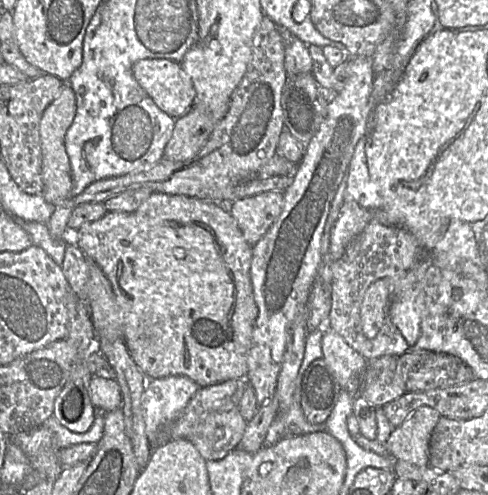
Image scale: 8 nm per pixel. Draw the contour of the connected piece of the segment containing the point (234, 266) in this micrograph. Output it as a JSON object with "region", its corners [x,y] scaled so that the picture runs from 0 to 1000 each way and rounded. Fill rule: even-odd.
{"region":[[[318,388],[293,406],[279,426],[219,428],[207,442],[164,459],[152,471],[152,479],[154,495],[168,505],[178,521],[191,525],[207,541],[223,566],[250,638],[252,683],[266,719],[291,754],[318,766],[379,760],[414,784],[469,768],[504,764],[516,667],[529,632],[512,566],[516,497],[502,485],[484,444],[467,426],[463,408]]]}

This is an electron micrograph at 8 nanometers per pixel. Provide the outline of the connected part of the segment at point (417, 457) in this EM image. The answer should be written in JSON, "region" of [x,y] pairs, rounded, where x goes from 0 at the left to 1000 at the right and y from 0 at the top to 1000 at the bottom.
{"region":[[[857,824],[789,893],[797,921],[852,941],[879,941],[881,883],[902,842],[889,824]]]}

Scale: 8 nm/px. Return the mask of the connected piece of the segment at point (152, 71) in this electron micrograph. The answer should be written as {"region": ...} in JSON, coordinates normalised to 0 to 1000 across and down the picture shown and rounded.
{"region":[[[291,119],[275,127],[270,147],[316,208],[357,240],[398,212],[402,184],[369,127],[346,119]]]}

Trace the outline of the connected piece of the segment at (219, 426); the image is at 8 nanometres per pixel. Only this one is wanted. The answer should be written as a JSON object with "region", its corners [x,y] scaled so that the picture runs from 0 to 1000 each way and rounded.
{"region":[[[488,822],[465,832],[432,834],[402,863],[387,891],[418,929],[453,929],[486,905],[504,855]]]}

